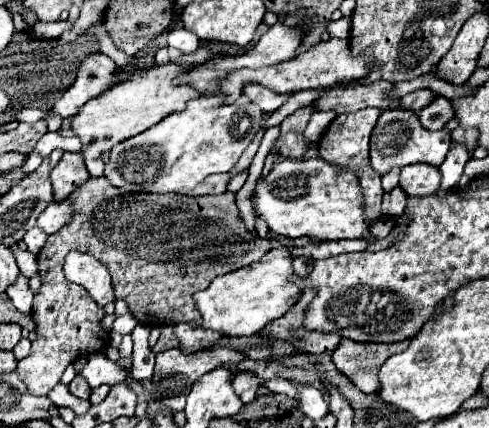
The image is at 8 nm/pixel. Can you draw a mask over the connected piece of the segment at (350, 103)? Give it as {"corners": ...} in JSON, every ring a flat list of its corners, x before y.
{"corners":[[388,81,346,87,346,91,324,93,320,99,316,99,312,103,312,107,314,107,314,111,334,111,336,115,352,113,352,111,364,109,364,107,378,107,378,109,398,107,398,99,386,99,386,93,390,89,392,89,392,83,388,83]]}

